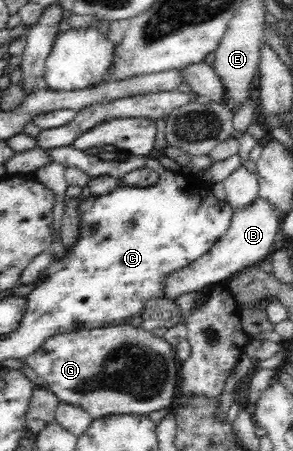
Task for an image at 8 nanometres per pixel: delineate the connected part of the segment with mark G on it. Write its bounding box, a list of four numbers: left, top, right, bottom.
[24,318,178,419]

